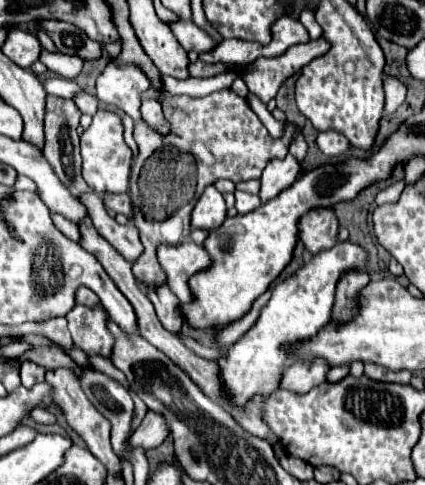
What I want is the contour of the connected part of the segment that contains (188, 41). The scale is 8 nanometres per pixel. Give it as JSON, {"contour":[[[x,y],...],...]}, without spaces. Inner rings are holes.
{"contour":[[[191,20],[189,22],[169,22],[169,28],[173,32],[173,36],[177,38],[177,42],[189,52],[195,50],[197,54],[201,54],[203,50],[213,50],[213,46],[217,46],[217,42],[213,38],[209,38],[201,28],[197,28]]]}

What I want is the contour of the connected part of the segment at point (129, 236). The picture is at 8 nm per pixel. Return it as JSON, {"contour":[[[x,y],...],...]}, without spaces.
{"contour":[[[83,194],[81,196],[83,204],[87,206],[91,218],[93,218],[93,226],[97,226],[97,232],[129,262],[133,262],[133,258],[139,258],[141,254],[141,242],[137,238],[137,230],[133,224],[117,224],[115,218],[111,218],[103,206],[103,200],[97,194]]]}

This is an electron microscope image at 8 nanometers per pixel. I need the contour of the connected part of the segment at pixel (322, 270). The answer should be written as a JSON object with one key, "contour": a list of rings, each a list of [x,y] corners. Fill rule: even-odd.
{"contour":[[[337,242],[331,250],[315,254],[303,268],[295,272],[295,276],[273,288],[271,300],[261,310],[257,322],[229,348],[227,358],[219,360],[221,378],[227,386],[231,400],[237,406],[245,406],[245,402],[253,394],[269,394],[277,390],[277,382],[281,380],[283,366],[287,362],[287,354],[281,350],[283,344],[301,342],[313,334],[321,326],[331,320],[331,308],[335,300],[335,284],[339,274],[351,268],[363,270],[367,262],[367,252],[353,242]]]}

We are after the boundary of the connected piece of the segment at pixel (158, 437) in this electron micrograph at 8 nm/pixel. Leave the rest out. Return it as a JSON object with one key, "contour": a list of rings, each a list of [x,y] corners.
{"contour":[[[149,410],[147,416],[143,418],[141,426],[131,434],[129,440],[131,440],[131,446],[149,450],[149,448],[157,448],[167,438],[167,434],[169,434],[169,430],[167,430],[165,418],[161,418],[159,414]]]}

